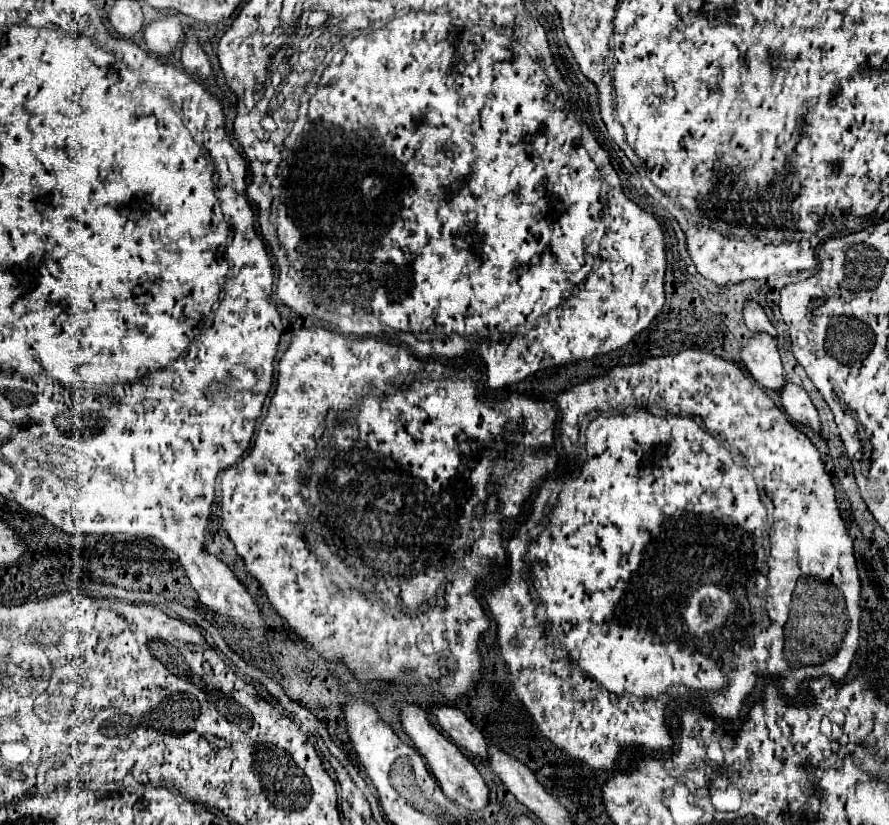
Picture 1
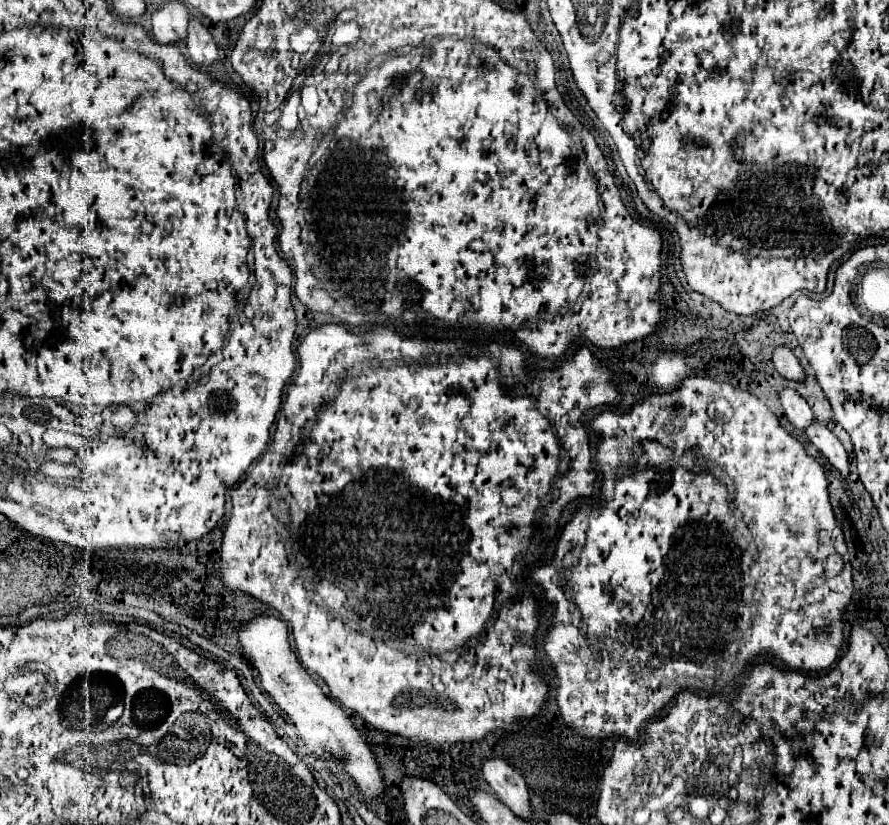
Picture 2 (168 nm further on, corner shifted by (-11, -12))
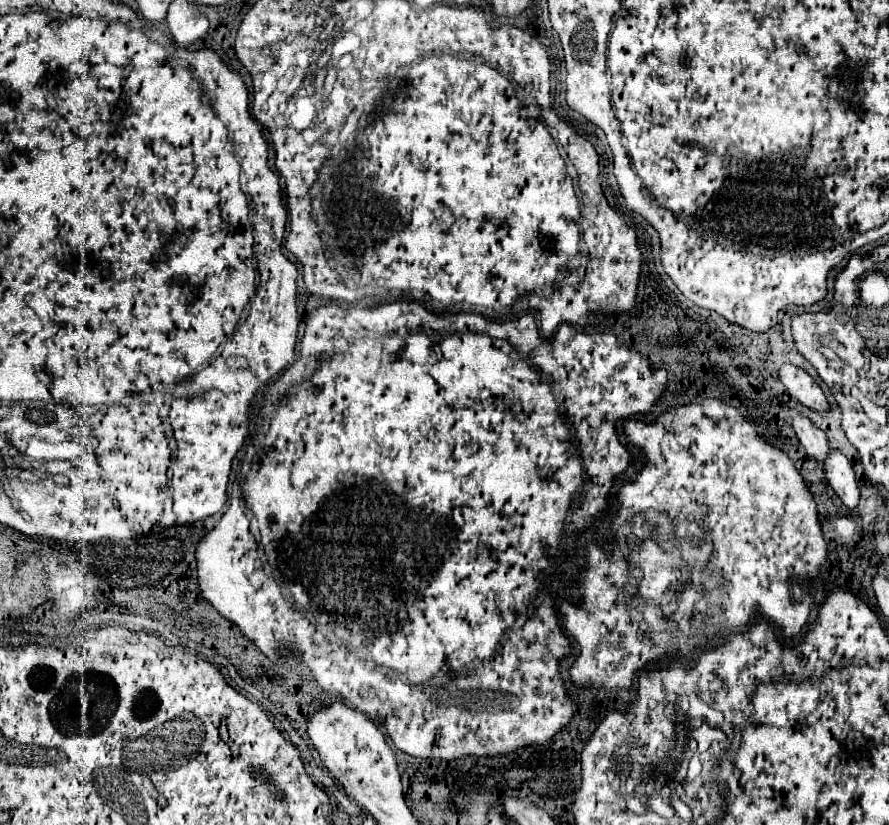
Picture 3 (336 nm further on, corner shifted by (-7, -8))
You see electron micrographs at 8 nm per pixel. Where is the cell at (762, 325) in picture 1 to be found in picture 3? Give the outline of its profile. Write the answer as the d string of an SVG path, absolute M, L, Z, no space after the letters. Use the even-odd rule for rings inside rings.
M783 363L779 367L779 381L787 387L789 395L799 399L805 407L811 407L815 411L827 411L827 399L817 385L817 381L803 369L793 363Z

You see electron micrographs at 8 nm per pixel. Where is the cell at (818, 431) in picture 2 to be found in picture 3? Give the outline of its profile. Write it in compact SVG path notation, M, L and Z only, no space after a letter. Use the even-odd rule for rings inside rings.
M831 449L829 457L823 461L823 469L825 469L827 481L837 491L841 501L847 507L855 509L859 501L859 487L857 487L855 473L853 473L849 459L839 449Z

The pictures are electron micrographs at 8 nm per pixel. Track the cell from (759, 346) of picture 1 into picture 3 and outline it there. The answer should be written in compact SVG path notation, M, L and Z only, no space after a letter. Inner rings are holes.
M799 411L793 413L793 429L797 433L797 439L801 441L801 445L807 449L807 453L819 461L823 461L827 457L829 451L829 441L825 437L825 433L815 427L805 415L801 415Z

